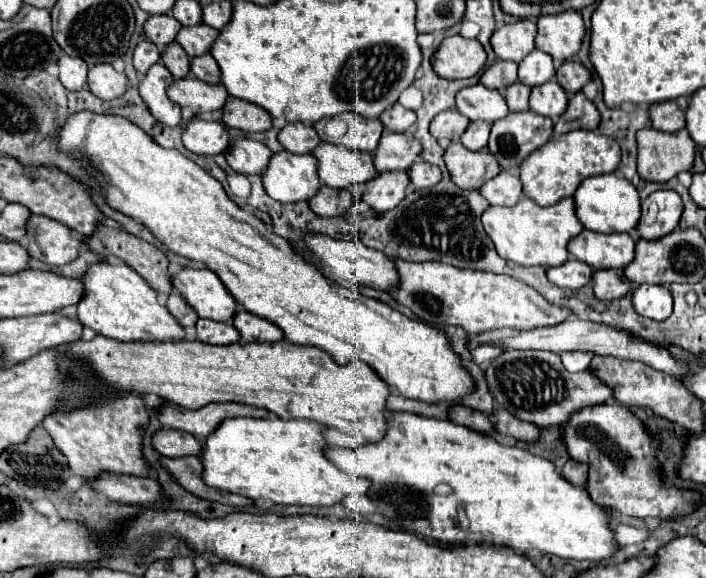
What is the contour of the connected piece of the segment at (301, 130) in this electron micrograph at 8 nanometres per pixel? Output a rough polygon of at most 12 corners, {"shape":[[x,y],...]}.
{"shape":[[288,123],[278,133],[286,151],[312,153],[320,137],[312,125]]}

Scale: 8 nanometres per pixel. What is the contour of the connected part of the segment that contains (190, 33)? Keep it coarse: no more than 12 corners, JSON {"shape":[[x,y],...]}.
{"shape":[[200,23],[182,27],[176,41],[198,57],[210,51],[218,31]]}

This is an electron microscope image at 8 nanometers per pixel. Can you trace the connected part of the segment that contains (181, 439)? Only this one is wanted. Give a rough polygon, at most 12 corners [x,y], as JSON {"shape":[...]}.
{"shape":[[160,429],[152,445],[164,457],[200,457],[194,435]]}

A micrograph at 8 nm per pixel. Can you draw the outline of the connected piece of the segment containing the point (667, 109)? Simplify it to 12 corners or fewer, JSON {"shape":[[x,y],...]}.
{"shape":[[684,97],[650,105],[658,131],[676,133],[686,123]]}

